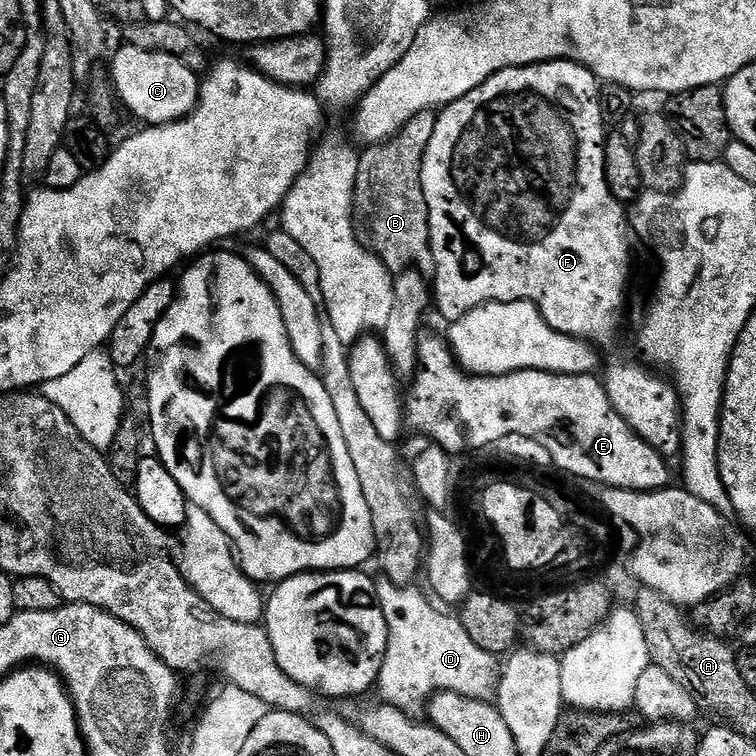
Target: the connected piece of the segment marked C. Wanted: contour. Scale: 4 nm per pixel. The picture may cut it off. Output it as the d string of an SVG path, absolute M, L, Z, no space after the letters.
M131 46L123 47L112 56L112 77L110 77L110 83L119 103L127 111L129 108L138 119L145 120L143 123L148 126L173 124L176 120L185 120L196 109L196 104L200 100L201 81L197 73L189 70L177 56L171 56L165 52L138 50Z

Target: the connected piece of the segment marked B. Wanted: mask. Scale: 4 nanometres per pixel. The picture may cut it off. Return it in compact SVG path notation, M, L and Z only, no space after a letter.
M432 112L416 114L397 136L369 147L368 153L365 151L360 158L354 216L363 235L372 239L371 251L393 274L409 270L428 274L434 268L430 214L422 186L422 162L426 158L426 146L430 146L430 138L434 138L435 125L436 116Z

